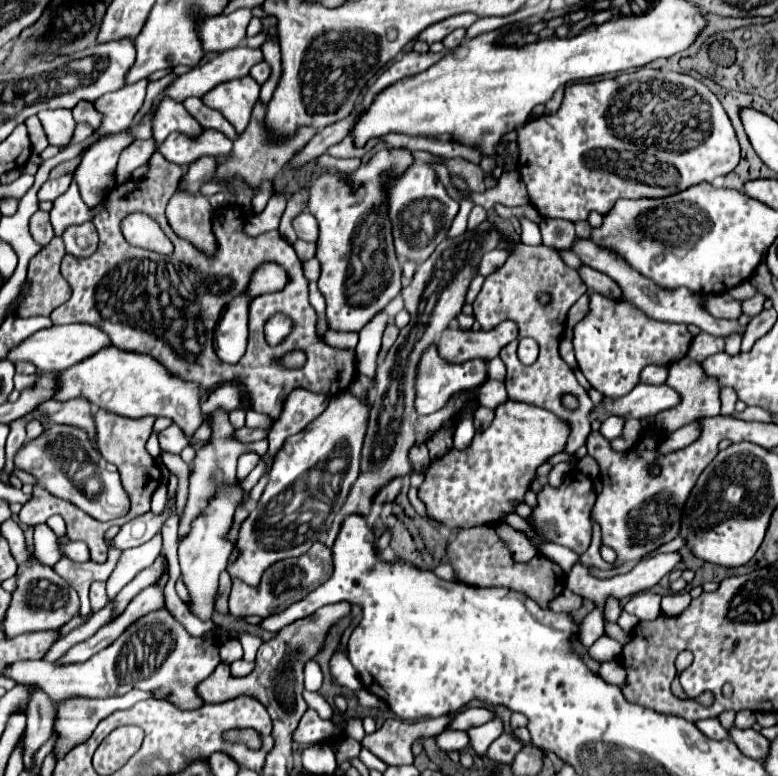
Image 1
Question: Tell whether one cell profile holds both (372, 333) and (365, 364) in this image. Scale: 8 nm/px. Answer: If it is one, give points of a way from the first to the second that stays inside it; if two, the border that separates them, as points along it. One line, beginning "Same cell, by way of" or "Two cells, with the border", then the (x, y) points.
Same cell, by way of (371, 349)

